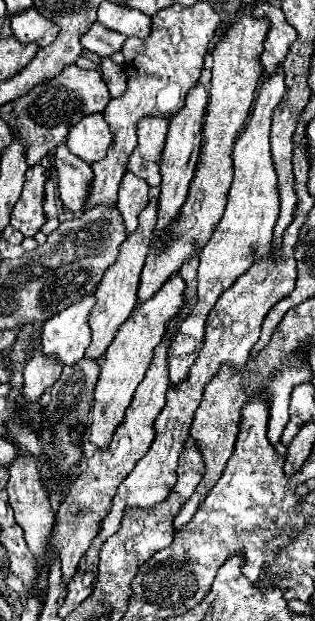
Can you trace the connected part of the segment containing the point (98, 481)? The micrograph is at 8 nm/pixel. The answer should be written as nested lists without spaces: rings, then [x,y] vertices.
[[[196,252],[192,256],[192,260],[182,264],[182,268],[178,272],[182,276],[182,280],[186,282],[184,304],[182,304],[178,316],[174,316],[176,320],[172,320],[172,324],[168,324],[162,342],[154,350],[152,364],[150,364],[150,368],[148,368],[148,372],[144,376],[144,380],[140,382],[140,386],[138,386],[138,390],[136,390],[136,394],[132,398],[132,404],[126,410],[124,422],[118,426],[112,442],[110,442],[110,450],[96,450],[96,454],[86,462],[88,464],[86,470],[76,480],[72,480],[72,484],[70,484],[58,512],[56,512],[54,536],[52,538],[54,538],[54,552],[58,554],[60,564],[62,564],[62,582],[64,584],[68,584],[68,580],[72,580],[72,576],[76,574],[80,558],[86,554],[86,548],[90,548],[90,540],[94,540],[94,534],[98,534],[98,528],[100,528],[102,520],[110,512],[110,504],[112,504],[114,492],[118,490],[118,484],[132,472],[134,464],[148,452],[150,444],[154,442],[154,420],[156,420],[158,412],[162,412],[162,408],[164,408],[166,390],[170,386],[168,372],[166,372],[166,356],[168,356],[170,338],[178,330],[178,324],[194,308],[194,302],[198,302],[198,294],[196,294],[198,254],[200,252]]]

